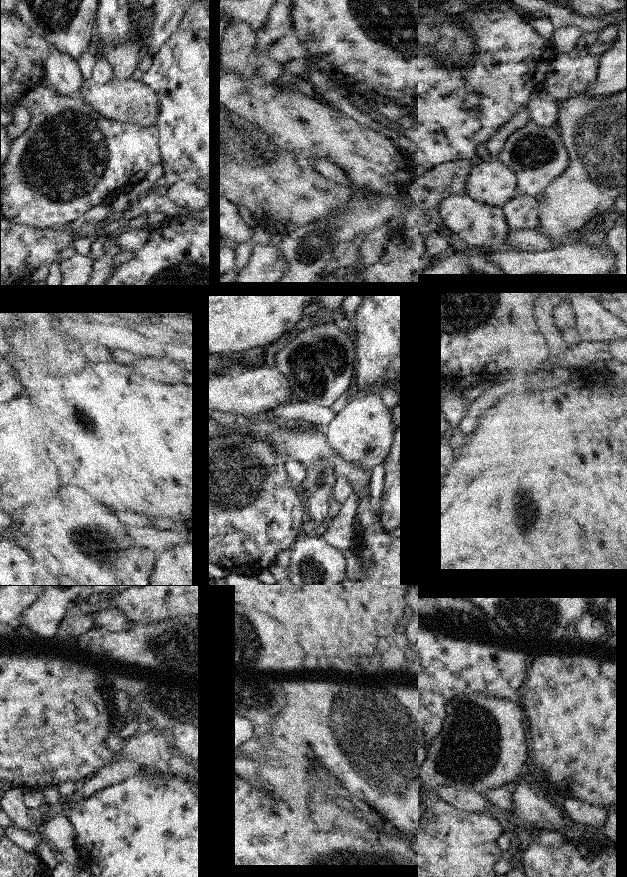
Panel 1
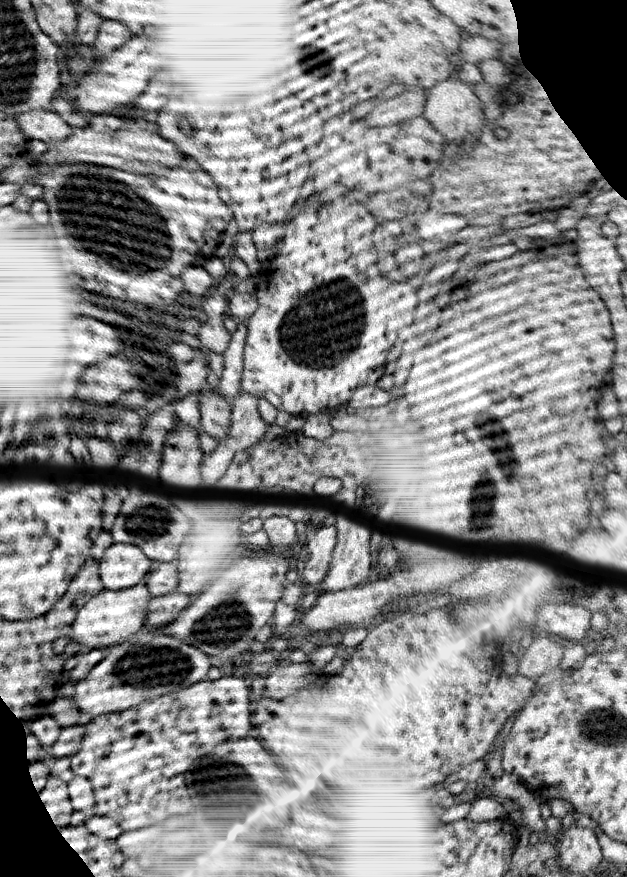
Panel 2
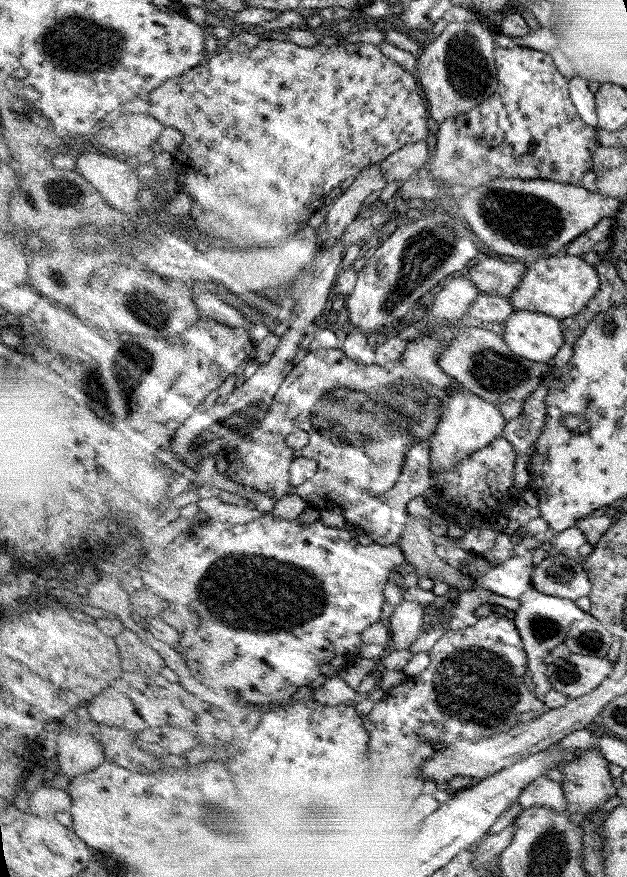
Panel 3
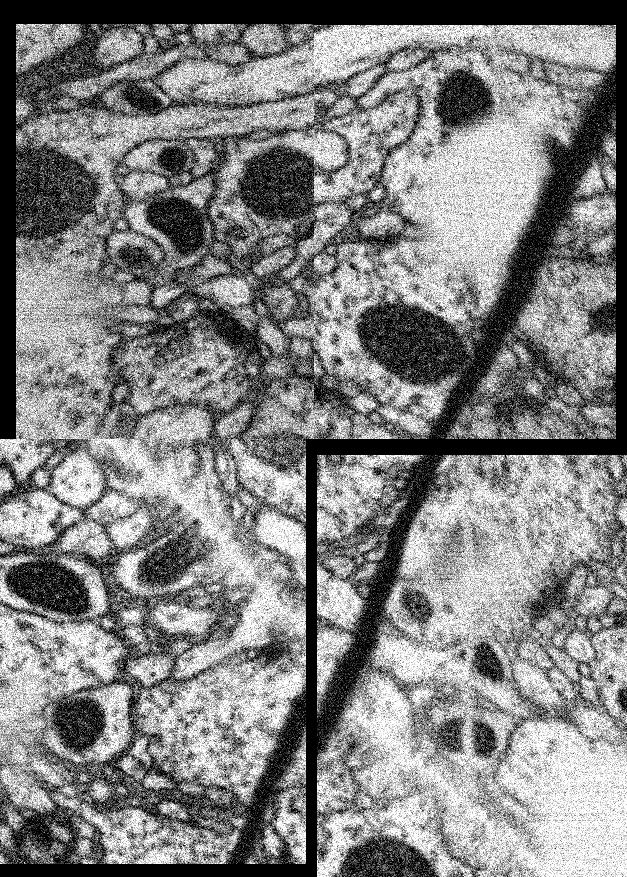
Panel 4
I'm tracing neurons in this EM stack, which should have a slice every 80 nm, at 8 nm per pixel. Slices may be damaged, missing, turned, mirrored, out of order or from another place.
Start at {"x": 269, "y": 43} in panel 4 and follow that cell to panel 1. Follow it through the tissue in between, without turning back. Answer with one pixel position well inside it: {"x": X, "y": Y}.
{"x": 64, "y": 76}

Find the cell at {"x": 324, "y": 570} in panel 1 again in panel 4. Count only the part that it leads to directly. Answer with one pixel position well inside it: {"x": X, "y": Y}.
{"x": 132, "y": 251}

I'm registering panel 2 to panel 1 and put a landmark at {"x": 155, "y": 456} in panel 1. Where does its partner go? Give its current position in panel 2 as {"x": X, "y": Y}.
{"x": 369, "y": 37}

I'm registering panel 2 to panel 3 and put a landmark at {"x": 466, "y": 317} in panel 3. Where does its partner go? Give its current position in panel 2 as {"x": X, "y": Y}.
{"x": 180, "y": 567}

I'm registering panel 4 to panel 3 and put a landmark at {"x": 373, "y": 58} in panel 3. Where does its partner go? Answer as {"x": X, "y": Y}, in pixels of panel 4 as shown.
{"x": 172, "y": 767}

